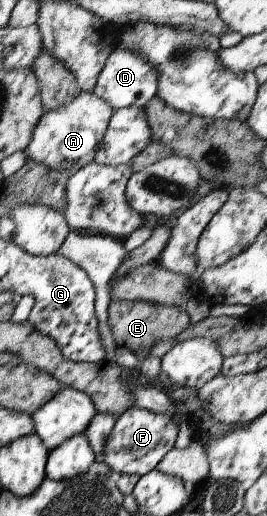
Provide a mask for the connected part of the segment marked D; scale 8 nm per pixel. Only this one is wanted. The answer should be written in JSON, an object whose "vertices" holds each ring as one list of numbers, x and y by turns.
{"vertices":[[117,46,107,58,92,93,108,102,114,110,129,106,142,108,151,98,157,96,158,80,158,69,153,68,141,54,131,52,131,50,121,50]]}

